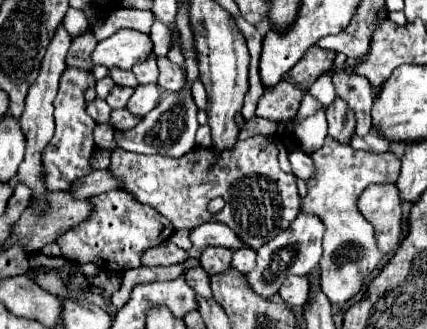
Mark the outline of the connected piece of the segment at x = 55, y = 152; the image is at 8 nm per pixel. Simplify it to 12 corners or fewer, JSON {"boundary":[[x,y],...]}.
{"boundary":[[67,67],[55,135],[41,153],[47,191],[91,173],[91,73]]}

